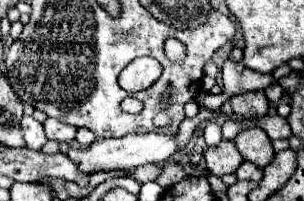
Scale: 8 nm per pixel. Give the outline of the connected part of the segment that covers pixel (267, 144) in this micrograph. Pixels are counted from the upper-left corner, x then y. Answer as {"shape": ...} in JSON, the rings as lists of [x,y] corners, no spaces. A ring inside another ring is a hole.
{"shape":[[[253,127],[253,129],[241,131],[235,137],[235,145],[237,145],[237,149],[239,149],[239,153],[243,155],[245,161],[255,163],[261,169],[267,167],[269,161],[275,155],[275,151],[271,147],[271,139],[261,127]]]}

